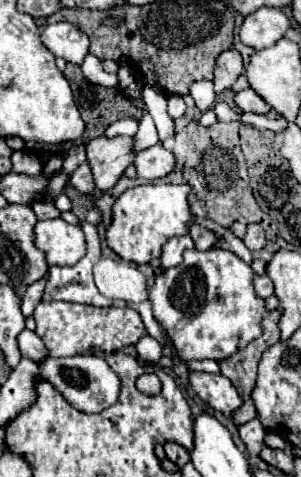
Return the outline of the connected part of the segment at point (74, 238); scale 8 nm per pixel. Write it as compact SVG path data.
M61 218L35 224L35 246L47 254L49 266L73 266L85 254L83 230Z

